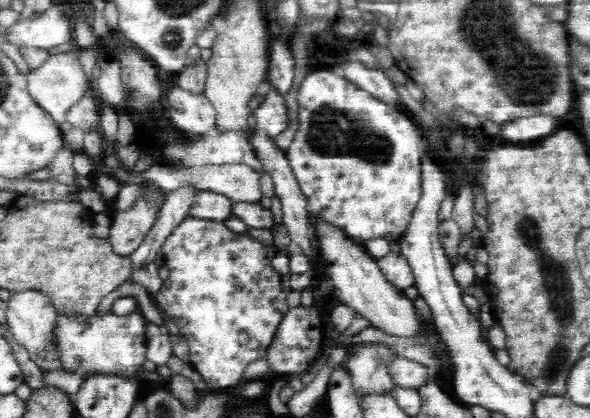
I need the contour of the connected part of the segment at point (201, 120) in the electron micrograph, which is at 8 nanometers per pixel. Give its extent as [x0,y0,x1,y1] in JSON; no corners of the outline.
[165,84,216,134]

